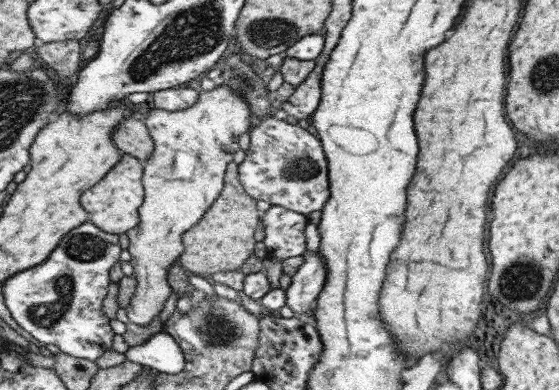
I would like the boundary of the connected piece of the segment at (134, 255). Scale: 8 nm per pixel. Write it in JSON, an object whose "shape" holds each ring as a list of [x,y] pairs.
{"shape":[[[220,84],[214,90],[201,90],[196,102],[184,110],[168,112],[150,107],[143,122],[152,139],[153,149],[142,162],[143,199],[137,210],[140,222],[125,232],[129,242],[129,263],[132,275],[135,276],[135,291],[124,310],[129,322],[138,326],[146,326],[163,309],[162,305],[172,289],[167,274],[183,253],[181,238],[191,226],[200,221],[204,211],[219,196],[226,165],[232,160],[232,153],[239,149],[236,140],[240,134],[248,132],[254,123],[248,103],[230,86]]]}

